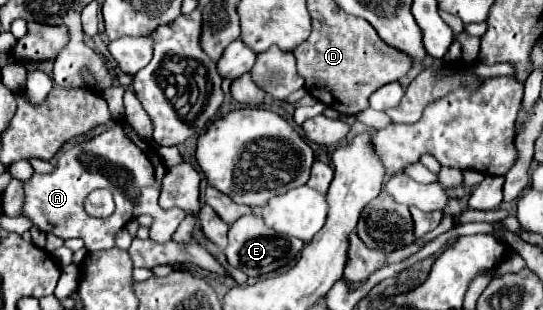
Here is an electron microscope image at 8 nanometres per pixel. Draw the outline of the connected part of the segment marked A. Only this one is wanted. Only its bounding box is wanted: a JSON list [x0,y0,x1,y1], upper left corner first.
[24,120,186,252]

